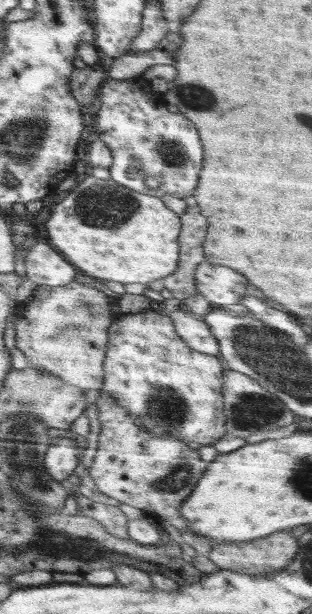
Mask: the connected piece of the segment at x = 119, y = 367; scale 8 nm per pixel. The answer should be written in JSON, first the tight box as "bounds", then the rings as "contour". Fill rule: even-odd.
{"bounds":[101,309,226,445],"contour":[[[152,309],[116,315],[107,329],[101,389],[128,411],[136,425],[148,429],[154,437],[168,435],[214,445],[226,435],[222,397],[226,368],[219,356],[188,347],[175,333],[173,324],[170,317]]]}

